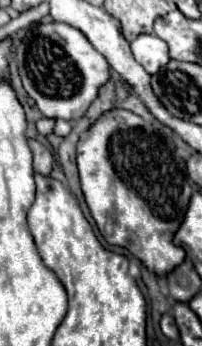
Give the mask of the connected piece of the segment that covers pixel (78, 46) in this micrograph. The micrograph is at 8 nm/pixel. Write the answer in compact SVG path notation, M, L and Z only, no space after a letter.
M38 23L20 33L16 43L16 63L26 93L36 101L40 113L48 119L80 119L98 89L110 79L110 67L88 37L68 23Z

